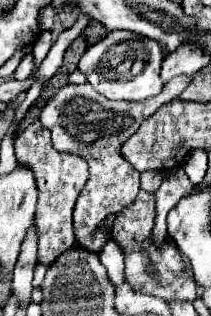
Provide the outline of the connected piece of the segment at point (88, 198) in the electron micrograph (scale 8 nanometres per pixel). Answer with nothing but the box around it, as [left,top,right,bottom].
[39,76,193,252]

